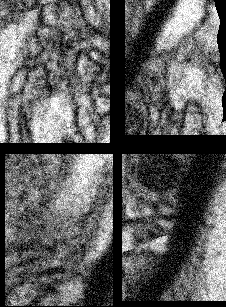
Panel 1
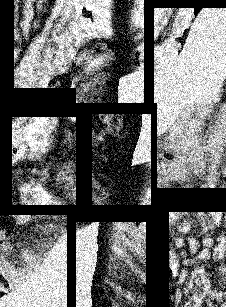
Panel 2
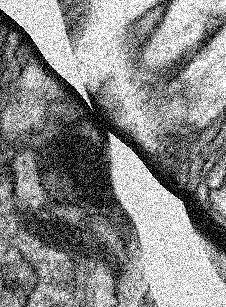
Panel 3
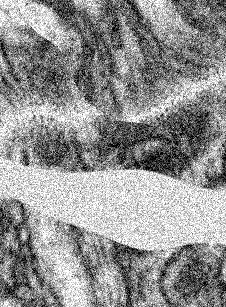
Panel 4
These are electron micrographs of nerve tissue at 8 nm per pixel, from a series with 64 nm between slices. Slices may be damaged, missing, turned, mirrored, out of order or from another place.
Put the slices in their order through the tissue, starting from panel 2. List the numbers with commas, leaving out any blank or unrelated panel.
2, 3, 4, 1

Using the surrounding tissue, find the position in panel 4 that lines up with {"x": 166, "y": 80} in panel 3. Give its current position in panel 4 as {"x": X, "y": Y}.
{"x": 94, "y": 48}

